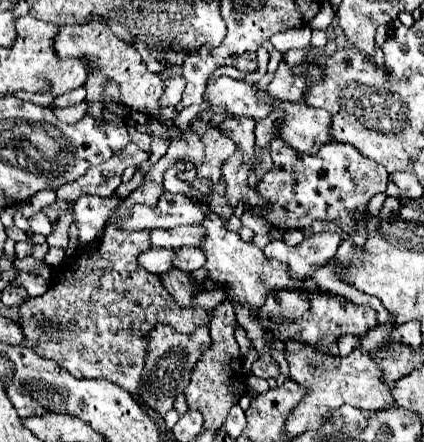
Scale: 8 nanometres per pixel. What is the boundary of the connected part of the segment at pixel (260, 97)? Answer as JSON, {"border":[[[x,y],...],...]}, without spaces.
{"border":[[[219,76],[217,80],[207,82],[205,100],[213,106],[223,104],[231,114],[249,114],[259,120],[273,112],[271,96],[255,88],[255,84],[247,84],[243,80],[233,80],[229,76]]]}

